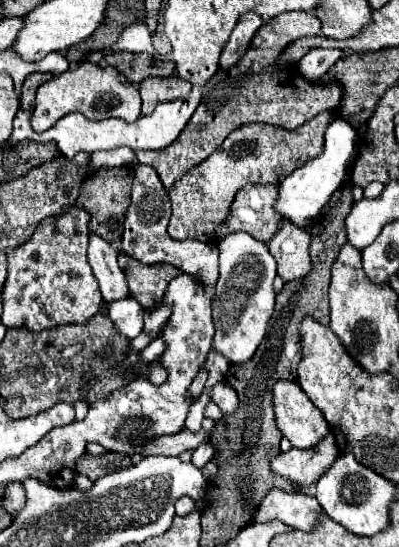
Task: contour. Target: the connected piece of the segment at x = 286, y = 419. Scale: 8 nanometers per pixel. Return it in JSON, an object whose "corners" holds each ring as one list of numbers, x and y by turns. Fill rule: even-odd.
{"corners":[[278,381,274,385,274,411,278,427,292,447,310,449,330,433,320,409,310,403,296,381]]}

